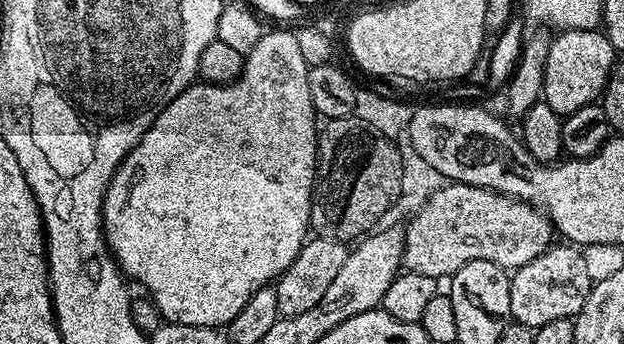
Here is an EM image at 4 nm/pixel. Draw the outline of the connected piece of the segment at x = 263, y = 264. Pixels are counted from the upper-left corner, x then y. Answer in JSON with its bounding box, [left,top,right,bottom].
[103,28,320,327]

